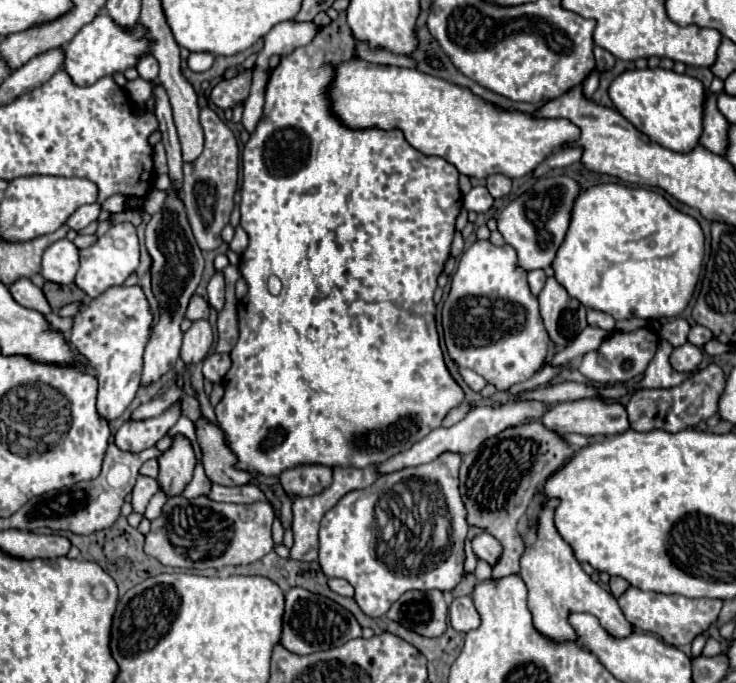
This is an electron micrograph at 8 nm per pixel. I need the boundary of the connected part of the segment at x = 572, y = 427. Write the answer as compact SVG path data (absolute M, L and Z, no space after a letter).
M598 398L554 404L540 422L560 434L578 432L584 436L614 436L630 428L624 406L606 404Z

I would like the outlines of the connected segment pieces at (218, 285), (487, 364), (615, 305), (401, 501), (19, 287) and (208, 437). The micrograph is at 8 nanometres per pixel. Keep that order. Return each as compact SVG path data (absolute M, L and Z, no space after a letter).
M216 270L208 282L208 302L216 310L224 308L224 274L220 270Z
M476 240L462 254L458 270L452 276L448 298L442 306L442 328L444 344L450 358L458 366L482 374L482 378L486 378L486 382L496 386L496 390L500 392L506 392L510 386L528 380L544 364L550 344L550 338L538 312L538 298L530 292L526 270L518 266L514 248L508 244L494 246L490 240Z
M598 184L578 196L568 234L552 266L556 280L586 308L602 310L614 320L650 320L678 316L688 306L702 258L700 224L672 208L662 194L622 184Z
M440 454L434 462L402 468L384 474L364 490L346 494L338 506L330 508L320 522L320 566L328 578L348 580L356 594L354 600L364 614L378 618L408 590L452 590L464 572L464 538L468 532L466 508L458 492L460 454Z
M20 278L18 282L14 282L14 284L10 286L10 294L12 294L14 300L16 300L18 304L22 304L24 308L38 310L38 312L44 314L44 316L52 312L48 300L44 298L44 292L42 292L38 286L34 286L28 278Z
M200 416L196 422L196 440L202 452L202 466L206 470L206 476L214 484L222 486L248 484L252 474L234 468L236 456L226 446L220 428L214 422L210 422L206 416Z

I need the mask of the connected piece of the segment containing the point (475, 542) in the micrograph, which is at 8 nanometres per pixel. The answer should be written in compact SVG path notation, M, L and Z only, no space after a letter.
M482 532L482 534L478 534L478 536L472 538L472 550L474 550L474 554L476 554L478 558L490 562L492 566L498 562L498 558L500 558L500 554L502 554L500 542L498 542L494 536L486 534L486 532Z

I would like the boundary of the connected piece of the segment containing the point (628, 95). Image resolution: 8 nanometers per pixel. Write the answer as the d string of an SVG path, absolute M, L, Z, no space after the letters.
M662 68L628 70L612 82L610 98L616 104L618 112L626 120L630 120L640 132L650 136L654 142L658 142L674 152L690 152L698 146L698 138L702 136L702 98L706 98L706 88L700 80L696 80L688 74L676 74L674 70L662 70Z

